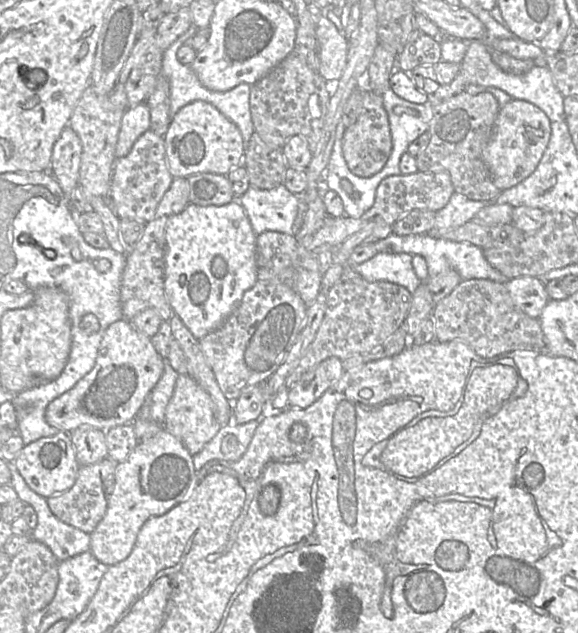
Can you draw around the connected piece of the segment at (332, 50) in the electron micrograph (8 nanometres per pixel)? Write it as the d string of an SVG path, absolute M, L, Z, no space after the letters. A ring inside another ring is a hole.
M322 17L316 24L319 73L327 81L338 81L346 67L349 40L334 22Z

